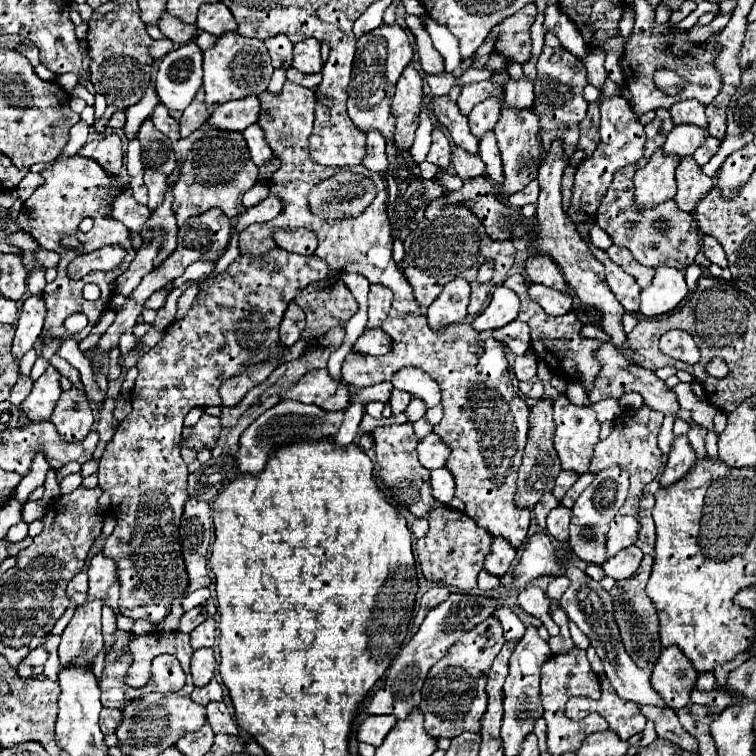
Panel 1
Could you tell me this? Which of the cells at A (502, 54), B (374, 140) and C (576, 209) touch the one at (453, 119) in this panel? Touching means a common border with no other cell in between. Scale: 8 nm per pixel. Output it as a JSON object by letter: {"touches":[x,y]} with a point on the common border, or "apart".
{"A":"apart","B":"apart","C":"apart"}

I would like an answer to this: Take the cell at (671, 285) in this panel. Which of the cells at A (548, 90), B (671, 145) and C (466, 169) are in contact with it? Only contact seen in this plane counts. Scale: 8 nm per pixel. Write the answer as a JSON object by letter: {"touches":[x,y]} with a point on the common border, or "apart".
{"A":"apart","B":"apart","C":"apart"}

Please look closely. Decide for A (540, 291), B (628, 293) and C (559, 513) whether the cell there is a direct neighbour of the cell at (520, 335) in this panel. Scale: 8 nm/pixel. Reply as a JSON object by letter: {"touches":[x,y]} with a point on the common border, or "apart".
{"A":"apart","B":"apart","C":"apart"}

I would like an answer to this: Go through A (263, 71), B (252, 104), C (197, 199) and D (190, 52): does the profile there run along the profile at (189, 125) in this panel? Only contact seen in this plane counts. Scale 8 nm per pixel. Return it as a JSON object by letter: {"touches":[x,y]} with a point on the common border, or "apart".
{"A":{"touches":[204,100]},"B":{"touches":[210,114]},"C":{"touches":[191,133]},"D":{"touches":[191,101]}}

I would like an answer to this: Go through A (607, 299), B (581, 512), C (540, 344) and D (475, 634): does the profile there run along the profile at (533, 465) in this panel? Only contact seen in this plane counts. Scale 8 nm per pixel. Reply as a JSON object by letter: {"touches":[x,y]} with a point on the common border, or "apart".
{"A":"apart","B":"apart","C":"apart","D":"apart"}

